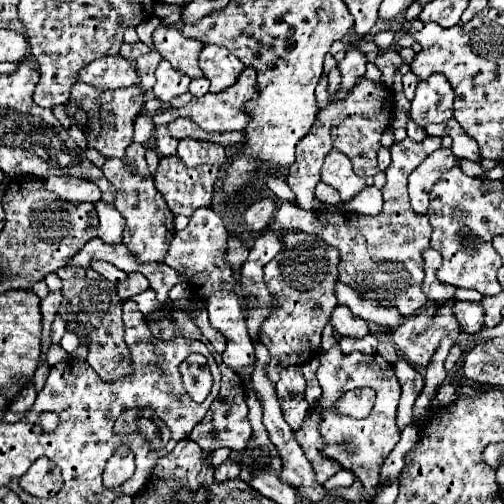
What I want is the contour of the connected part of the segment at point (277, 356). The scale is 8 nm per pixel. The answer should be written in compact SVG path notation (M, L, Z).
M288 232L284 236L282 252L276 254L274 260L264 266L264 280L268 284L268 290L280 302L278 308L260 326L260 342L270 350L270 356L272 356L266 372L274 384L278 382L280 368L286 368L292 364L302 366L308 360L312 360L312 356L318 356L322 348L322 328L328 324L332 310L338 306L336 296L334 296L334 282L338 278L338 270L336 270L338 262L340 262L340 254L336 252L336 248L332 248L324 240L316 236L308 236L304 232Z

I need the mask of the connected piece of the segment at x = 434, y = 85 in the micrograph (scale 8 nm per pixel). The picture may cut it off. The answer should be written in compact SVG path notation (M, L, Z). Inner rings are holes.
M432 74L428 80L422 80L418 84L410 116L416 116L416 124L424 124L424 120L444 122L452 116L452 102L454 92L448 80L442 74ZM420 116L424 116L424 120L420 120Z

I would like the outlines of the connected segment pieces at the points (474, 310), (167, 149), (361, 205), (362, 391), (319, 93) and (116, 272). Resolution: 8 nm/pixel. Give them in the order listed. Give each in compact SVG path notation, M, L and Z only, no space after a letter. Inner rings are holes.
M456 300L452 304L452 310L454 310L454 316L460 322L464 332L474 334L474 332L482 330L484 310L482 310L482 306L478 302L460 302L460 300Z
M162 126L162 128L156 128L156 140L154 140L154 144L156 144L156 150L158 150L160 156L172 156L172 154L176 154L178 140L172 138L168 134L168 130Z
M368 186L356 198L346 202L344 208L348 212L356 212L356 214L370 214L370 216L376 214L378 216L382 212L383 204L382 192L376 186Z
M356 388L344 392L340 400L336 400L334 410L350 418L366 418L372 406L374 406L374 392L368 388Z
M322 78L318 82L318 86L316 86L316 102L318 102L320 108L324 108L324 104L330 102L330 96L328 96L328 80L326 78Z
M92 262L92 268L96 270L96 272L100 272L106 280L110 280L110 282L114 282L114 284L118 284L118 282L122 282L122 280L126 280L126 272L124 270L120 270L120 268L116 268L116 266L112 266L112 264L108 264L108 262Z

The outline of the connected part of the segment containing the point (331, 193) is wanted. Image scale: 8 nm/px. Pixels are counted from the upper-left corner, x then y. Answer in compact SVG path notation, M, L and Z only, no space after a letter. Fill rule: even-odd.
M318 184L316 186L316 198L320 200L320 202L324 202L324 204L332 204L332 206L340 206L340 194L338 194L338 190L334 190L332 186L328 186L328 184Z

